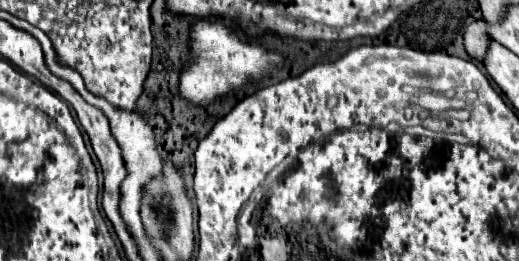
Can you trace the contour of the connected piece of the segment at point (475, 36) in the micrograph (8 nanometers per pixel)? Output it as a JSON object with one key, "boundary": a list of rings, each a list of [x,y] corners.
{"boundary":[[[476,20],[472,24],[466,26],[466,32],[464,32],[464,48],[466,52],[470,54],[470,58],[482,62],[486,52],[488,52],[488,42],[490,42],[490,34],[486,30],[486,24],[484,20]]]}

